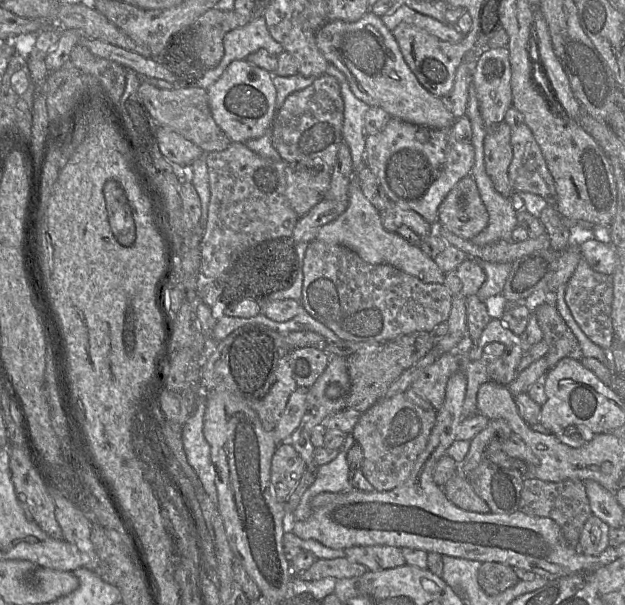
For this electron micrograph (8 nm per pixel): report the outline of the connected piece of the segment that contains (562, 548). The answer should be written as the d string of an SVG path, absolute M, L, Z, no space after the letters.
M459 370L448 380L445 399L437 411L436 421L432 428L424 451L418 456L407 480L389 491L366 492L349 490L339 493L339 497L318 509L313 509L311 516L304 521L296 521L291 532L303 540L313 539L331 549L345 549L353 546L388 545L422 549L480 562L500 562L512 567L532 571L549 580L583 573L589 574L606 563L606 558L585 555L565 540L559 525L548 517L528 515L520 510L512 513L479 513L461 509L445 495L442 487L433 480L433 469L436 462L446 453L456 440L457 428L463 419L463 403L466 394L467 378Z

